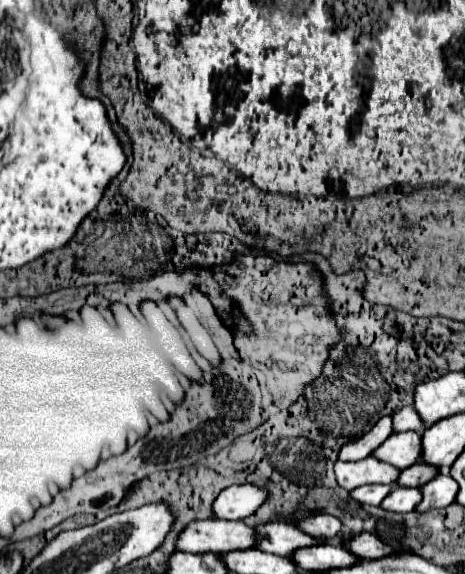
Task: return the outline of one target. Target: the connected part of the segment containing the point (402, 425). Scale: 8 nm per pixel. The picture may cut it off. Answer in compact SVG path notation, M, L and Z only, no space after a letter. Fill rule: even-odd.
M404 406L396 414L392 414L392 428L394 432L404 432L424 428L424 424L420 424L420 416L416 414L416 410L412 410L412 406Z

